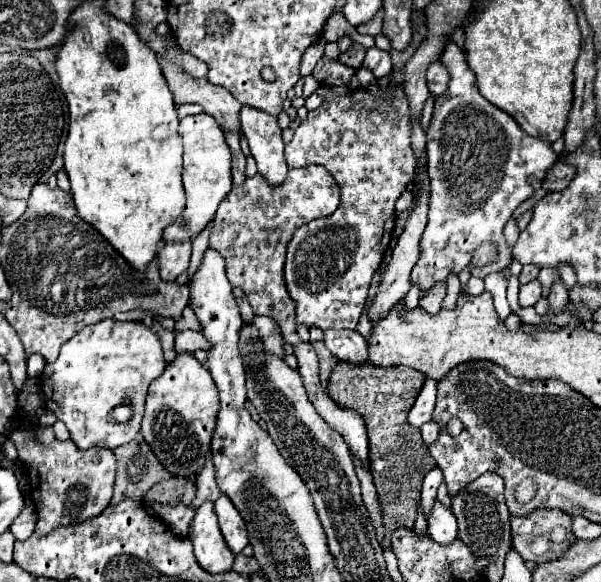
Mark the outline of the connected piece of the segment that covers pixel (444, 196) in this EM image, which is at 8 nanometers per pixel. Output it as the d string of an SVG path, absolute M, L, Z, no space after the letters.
M447 39L443 47L443 55L439 59L447 71L449 71L449 85L447 91L435 99L433 117L427 129L427 169L431 179L431 199L429 199L429 221L425 227L425 233L421 237L421 257L411 273L411 281L421 285L421 295L435 283L445 281L449 271L459 273L465 265L471 263L475 249L485 243L493 241L497 247L497 259L489 265L473 267L471 275L485 277L491 271L501 271L503 267L509 267L511 263L511 249L505 243L503 227L509 221L511 213L533 195L533 187L529 185L527 177L535 175L537 179L543 179L547 169L559 161L559 155L551 149L551 145L539 137L527 135L519 123L505 111L491 105L487 99L479 95L475 73L467 67L463 51Z

